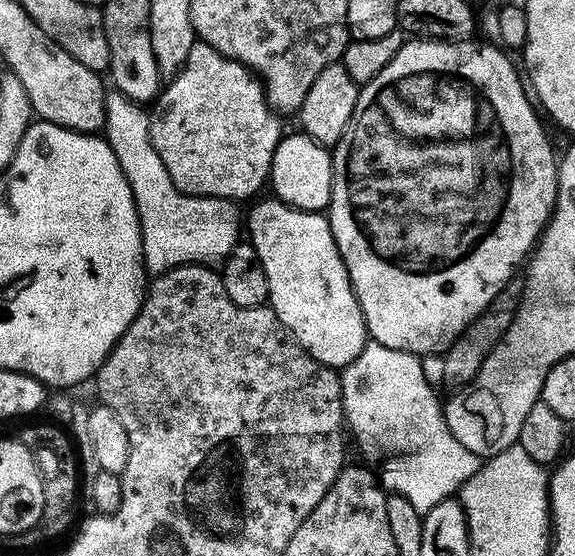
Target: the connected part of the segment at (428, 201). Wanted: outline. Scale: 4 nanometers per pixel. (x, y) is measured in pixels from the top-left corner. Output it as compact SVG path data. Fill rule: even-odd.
M405 41L394 60L390 60L390 64L386 64L386 68L382 68L382 72L378 72L374 80L359 87L354 112L339 142L331 151L332 198L328 201L326 217L338 244L338 252L346 264L352 290L362 308L369 339L386 348L400 349L419 356L439 355L447 351L456 337L503 292L504 285L513 281L515 274L512 273L515 272L516 265L520 261L521 265L531 255L556 207L558 154L552 151L552 142L540 123L541 115L522 81L521 71L512 67L512 62L508 59L511 57L499 45L483 46L476 41Z

